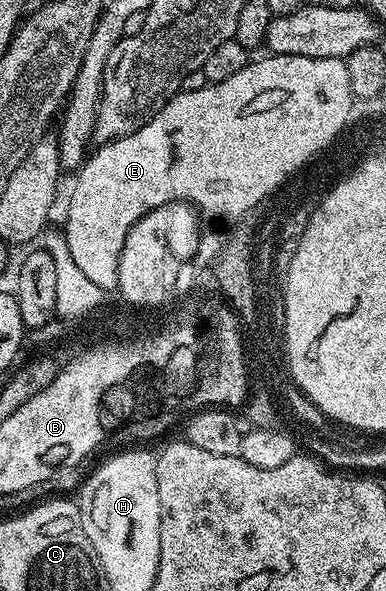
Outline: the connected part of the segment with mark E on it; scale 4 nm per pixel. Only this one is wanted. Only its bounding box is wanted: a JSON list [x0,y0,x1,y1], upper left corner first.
[64,55,352,291]

